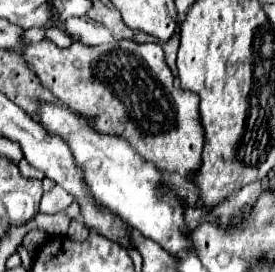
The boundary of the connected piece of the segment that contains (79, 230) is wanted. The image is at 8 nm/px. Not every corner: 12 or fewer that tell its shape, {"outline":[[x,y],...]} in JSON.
{"outline":[[72,220],[67,232],[70,239],[86,239],[89,231]]}

